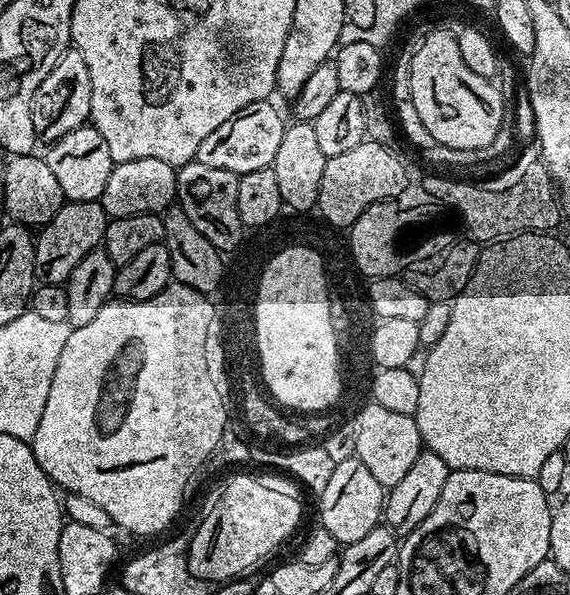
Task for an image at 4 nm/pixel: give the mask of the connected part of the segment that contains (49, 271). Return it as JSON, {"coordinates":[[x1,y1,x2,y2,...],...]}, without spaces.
{"coordinates":[[63,201,60,212,48,220,46,226,37,231,34,240,34,277,39,283,63,285,72,276,72,268,88,256,88,252,99,249,106,237,108,221,101,201,67,202]]}

